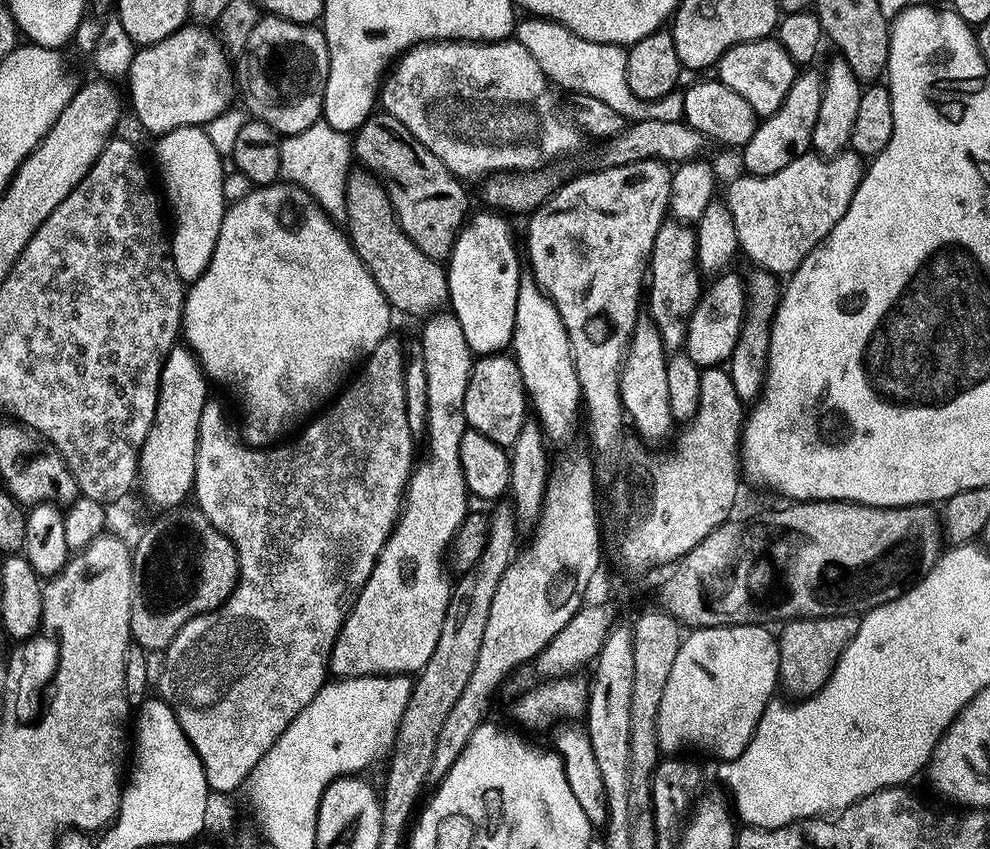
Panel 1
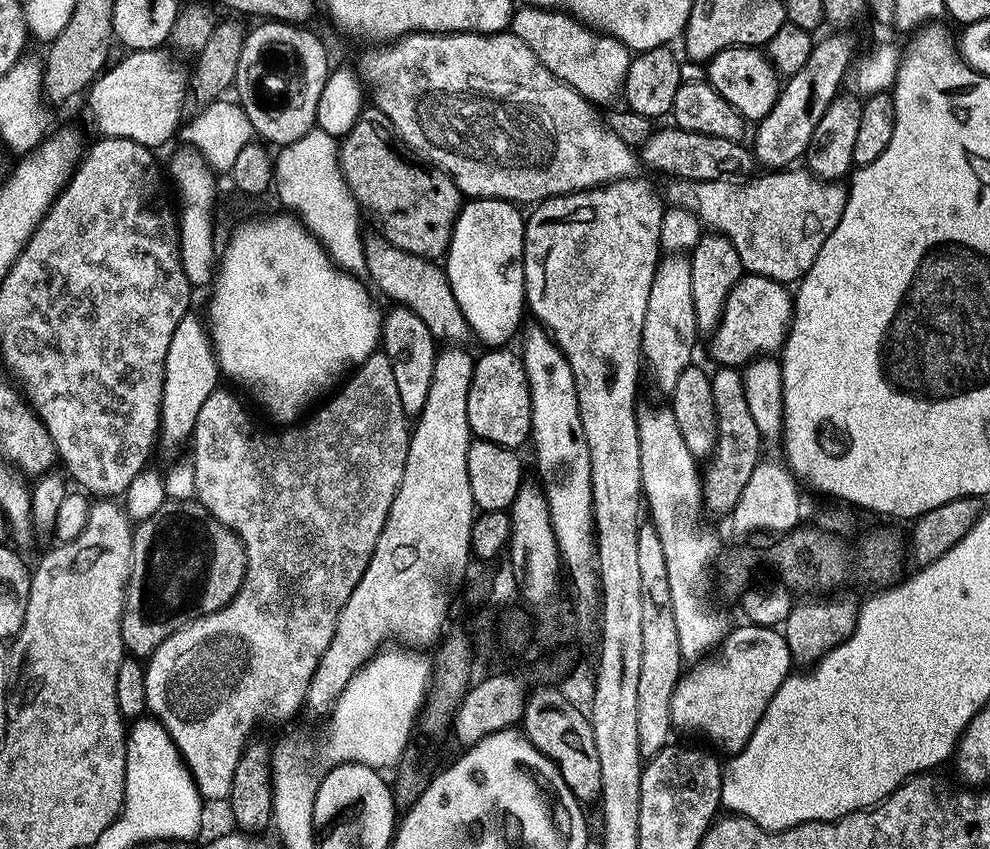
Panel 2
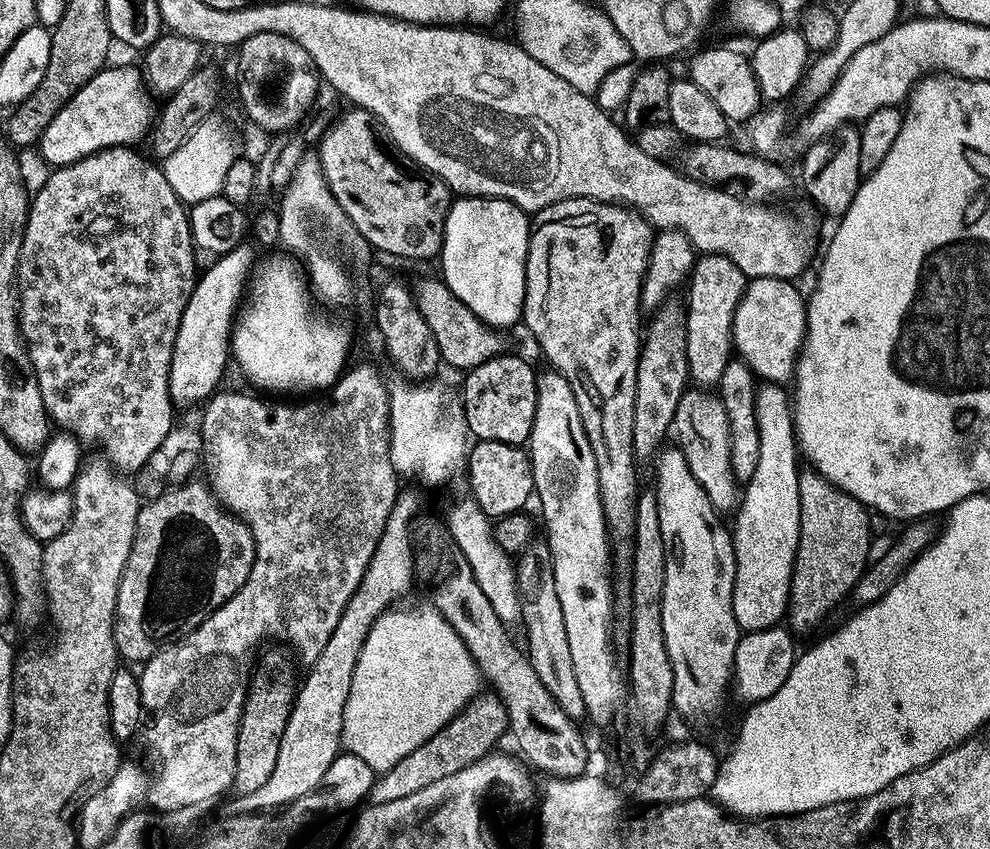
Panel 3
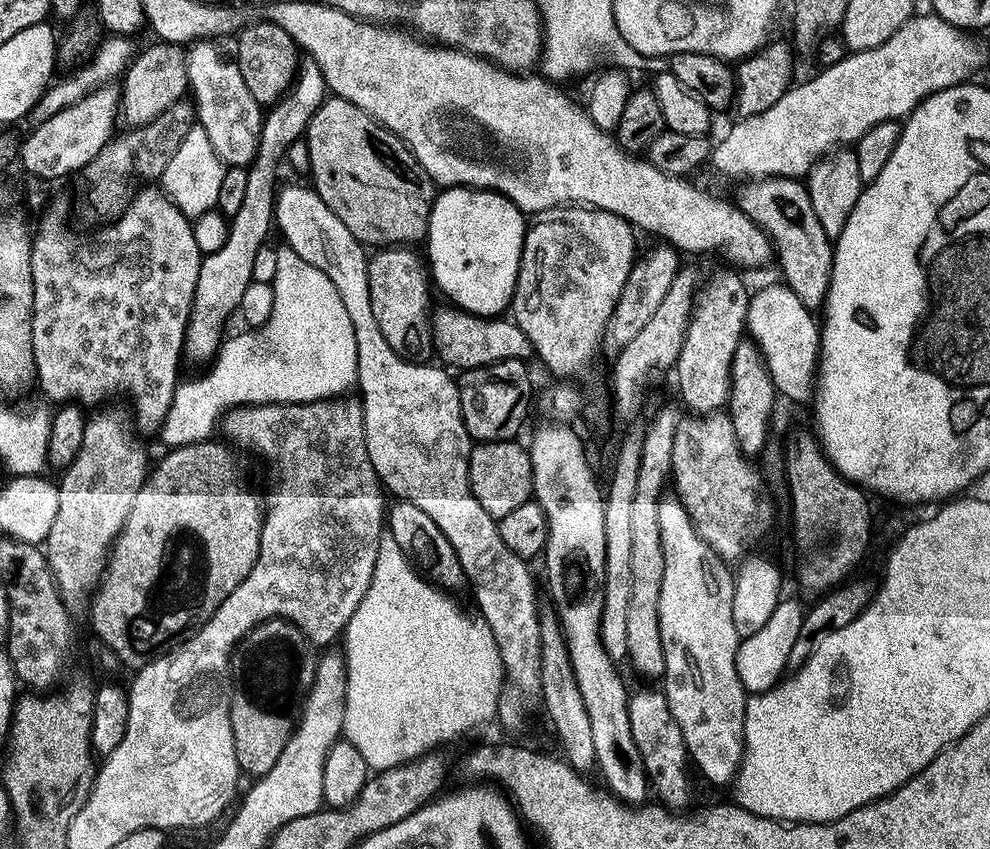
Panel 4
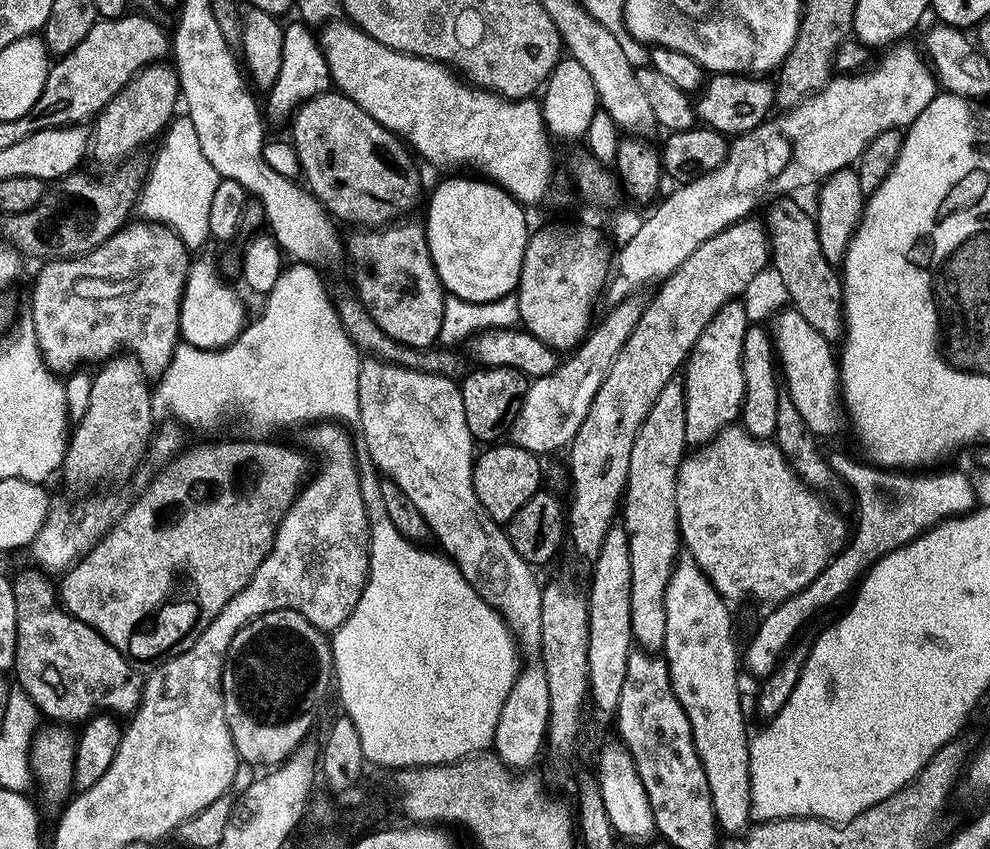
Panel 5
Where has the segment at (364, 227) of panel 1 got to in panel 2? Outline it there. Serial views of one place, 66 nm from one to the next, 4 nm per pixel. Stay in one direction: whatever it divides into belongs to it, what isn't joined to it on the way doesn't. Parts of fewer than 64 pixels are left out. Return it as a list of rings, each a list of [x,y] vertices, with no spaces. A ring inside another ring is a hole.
[[[374,236],[372,239],[369,237],[364,242],[364,252],[366,266],[364,272],[378,294],[380,292],[394,300],[393,303],[401,307],[408,307],[412,312],[418,314],[437,339],[469,336],[468,323],[453,296],[452,288],[447,282],[447,275],[435,261],[412,255],[408,251],[398,250],[387,240],[378,236]]]

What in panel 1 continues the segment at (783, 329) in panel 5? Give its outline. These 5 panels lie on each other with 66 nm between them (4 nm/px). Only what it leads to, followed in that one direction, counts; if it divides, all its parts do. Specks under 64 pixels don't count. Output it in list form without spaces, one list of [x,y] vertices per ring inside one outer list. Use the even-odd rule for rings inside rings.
[[[732,270],[715,277],[709,284],[712,285],[709,288],[707,285],[701,291],[694,314],[688,319],[686,354],[701,370],[718,368],[729,363],[742,330],[746,303],[745,281],[740,281]]]

